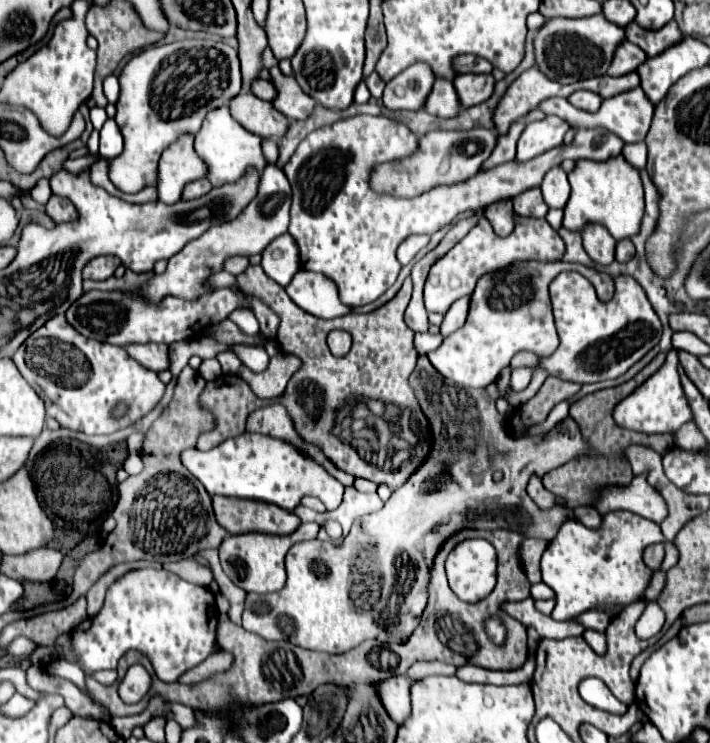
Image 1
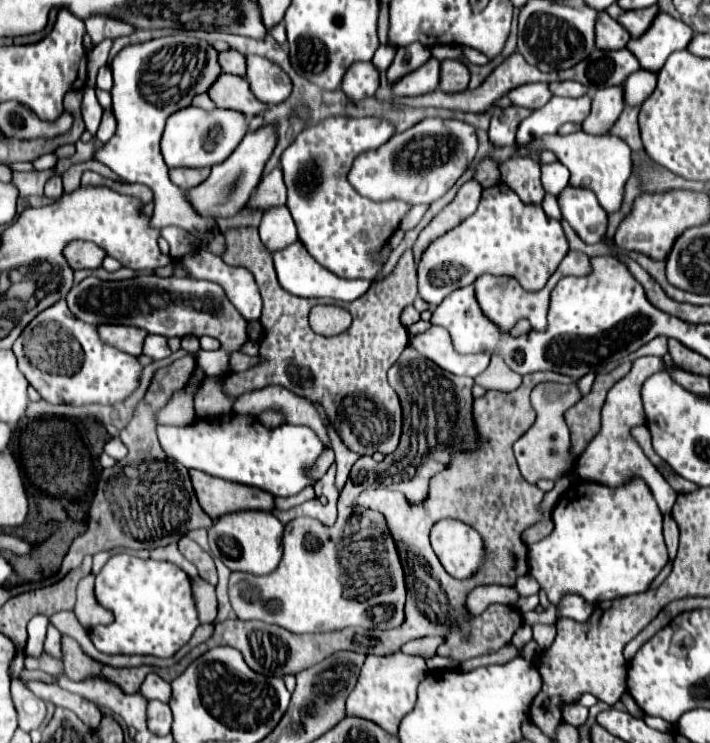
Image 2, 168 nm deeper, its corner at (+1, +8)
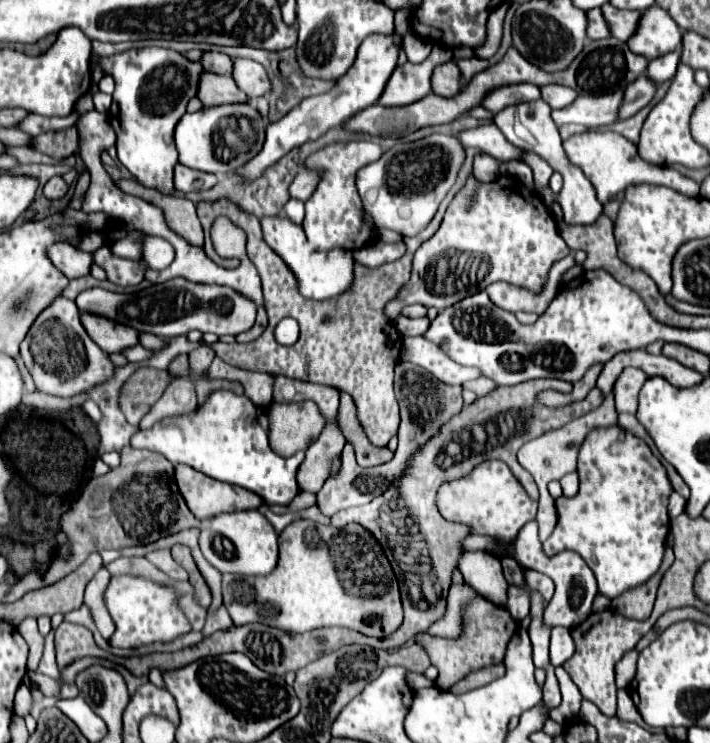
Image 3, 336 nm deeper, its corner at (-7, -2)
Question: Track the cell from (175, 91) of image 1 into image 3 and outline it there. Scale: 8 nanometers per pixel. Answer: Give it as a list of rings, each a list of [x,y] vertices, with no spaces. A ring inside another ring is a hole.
[[[133,48],[113,56],[97,56],[97,62],[115,80],[109,124],[115,130],[119,162],[143,186],[171,194],[173,168],[177,164],[175,124],[185,114],[189,98],[197,94],[201,64],[189,62],[183,54],[167,48]]]

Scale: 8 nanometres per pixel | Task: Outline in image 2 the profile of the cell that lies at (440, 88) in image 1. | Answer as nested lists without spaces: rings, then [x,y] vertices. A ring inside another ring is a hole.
[[[431,58],[429,62],[425,62],[419,70],[407,74],[405,78],[401,78],[391,92],[395,96],[407,96],[407,98],[415,98],[421,94],[429,94],[435,92],[439,88],[439,72],[441,72],[441,64],[437,58]]]

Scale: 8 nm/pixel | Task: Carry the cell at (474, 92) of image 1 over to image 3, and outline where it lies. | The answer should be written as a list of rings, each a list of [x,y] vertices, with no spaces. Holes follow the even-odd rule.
[[[445,62],[433,70],[433,92],[445,98],[455,96],[463,88],[461,72],[455,62]]]

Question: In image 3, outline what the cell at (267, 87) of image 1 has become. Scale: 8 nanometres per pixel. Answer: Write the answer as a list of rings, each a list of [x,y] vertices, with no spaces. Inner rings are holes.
[[[207,50],[207,52],[203,52],[203,56],[201,56],[201,66],[203,66],[203,70],[213,72],[213,74],[231,74],[231,70],[233,70],[233,60],[231,60],[227,54]]]

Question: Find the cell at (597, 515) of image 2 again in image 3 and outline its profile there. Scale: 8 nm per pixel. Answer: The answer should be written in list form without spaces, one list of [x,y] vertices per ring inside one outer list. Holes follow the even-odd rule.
[[[617,424],[589,432],[581,444],[577,470],[579,492],[571,498],[555,498],[557,524],[543,548],[549,556],[561,550],[579,552],[593,570],[599,592],[615,598],[657,572],[669,534],[667,504],[673,486],[649,446]]]

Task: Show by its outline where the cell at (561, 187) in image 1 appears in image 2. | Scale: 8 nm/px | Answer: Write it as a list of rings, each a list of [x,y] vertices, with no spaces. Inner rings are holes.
[[[553,162],[553,164],[543,164],[541,166],[541,182],[543,182],[543,188],[557,196],[561,194],[561,190],[567,186],[569,182],[569,170],[561,164],[561,162]]]

